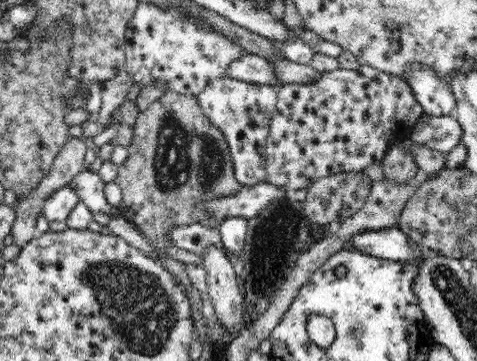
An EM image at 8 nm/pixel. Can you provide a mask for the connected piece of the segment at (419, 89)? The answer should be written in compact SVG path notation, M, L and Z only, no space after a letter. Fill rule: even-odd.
M413 65L403 78L412 87L412 93L422 105L424 114L448 116L452 108L456 106L457 100L450 83L443 78L437 78L432 69L422 67L422 65Z

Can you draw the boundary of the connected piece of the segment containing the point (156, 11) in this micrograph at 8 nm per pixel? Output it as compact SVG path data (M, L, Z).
M139 2L130 19L125 32L125 71L128 71L134 79L134 84L142 84L142 88L148 85L164 83L166 91L176 91L184 95L199 96L204 87L214 79L226 77L228 66L240 55L248 53L239 44L228 40L219 32L214 32L203 26L199 20L185 18L185 14L177 12L175 8L158 8L155 4Z

